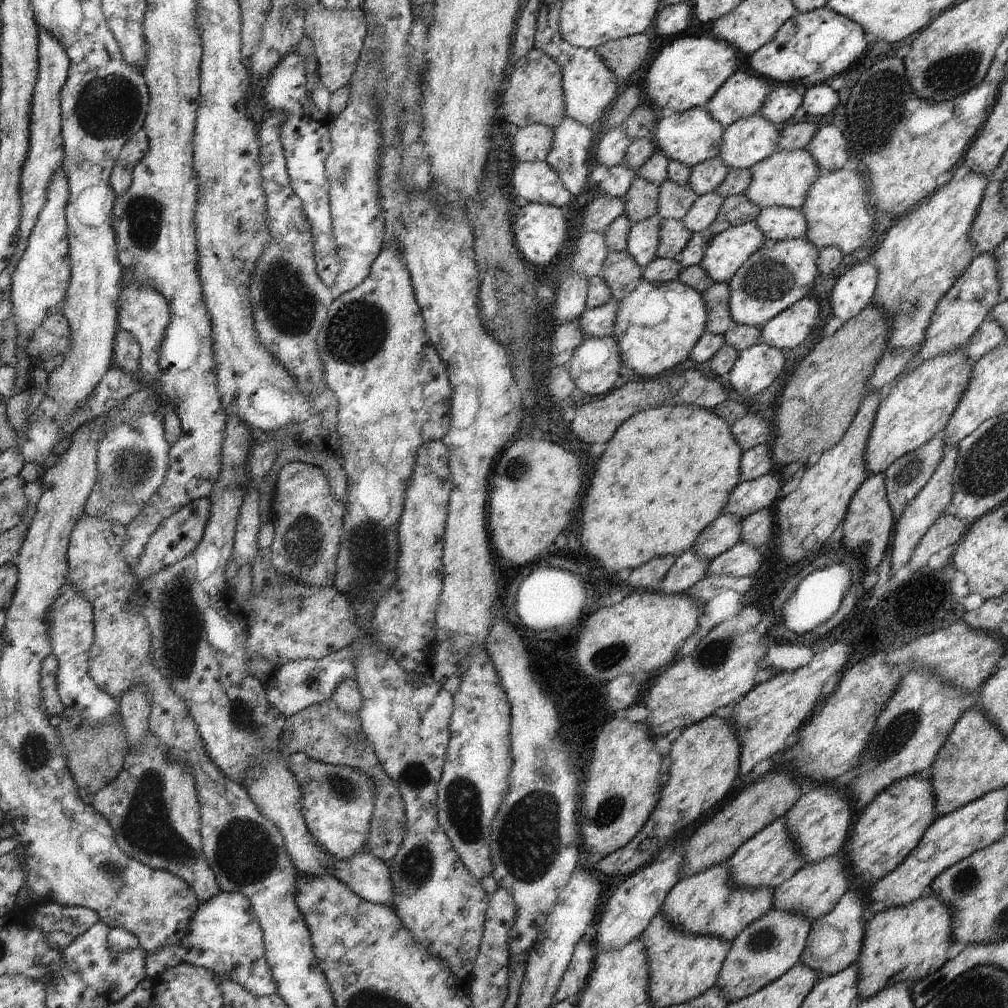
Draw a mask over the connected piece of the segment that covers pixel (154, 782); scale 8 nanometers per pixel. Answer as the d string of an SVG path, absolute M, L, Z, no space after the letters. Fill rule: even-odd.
M150 731L145 734L139 747L132 747L127 753L126 761L118 777L111 784L99 789L91 804L94 811L106 818L114 832L118 847L127 856L149 868L169 871L183 879L194 890L199 902L219 894L221 891L216 878L202 852L200 808L191 766L175 759L167 746L161 744ZM133 762L140 764L139 779L130 775L129 770Z

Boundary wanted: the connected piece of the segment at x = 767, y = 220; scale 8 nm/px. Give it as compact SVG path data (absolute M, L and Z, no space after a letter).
M766 207L761 209L755 221L770 241L804 239L807 231L805 216L799 209Z

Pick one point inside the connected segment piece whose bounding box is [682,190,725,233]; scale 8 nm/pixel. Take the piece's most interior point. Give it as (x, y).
(702, 213)

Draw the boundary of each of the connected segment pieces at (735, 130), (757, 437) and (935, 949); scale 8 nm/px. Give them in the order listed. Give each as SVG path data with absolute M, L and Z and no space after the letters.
M758 115L737 120L723 130L719 157L728 168L749 169L776 152L780 130Z
M747 413L744 418L736 420L731 426L731 431L737 445L742 452L746 452L759 444L766 443L770 426L766 420L760 420L751 413Z
M925 894L910 905L877 912L872 920L866 922L864 939L860 955L857 957L857 994L856 1002L873 998L884 988L909 981L916 984L925 977L937 972L950 958L949 951L954 942L951 936L951 920L955 912L947 905L941 904L934 896Z

